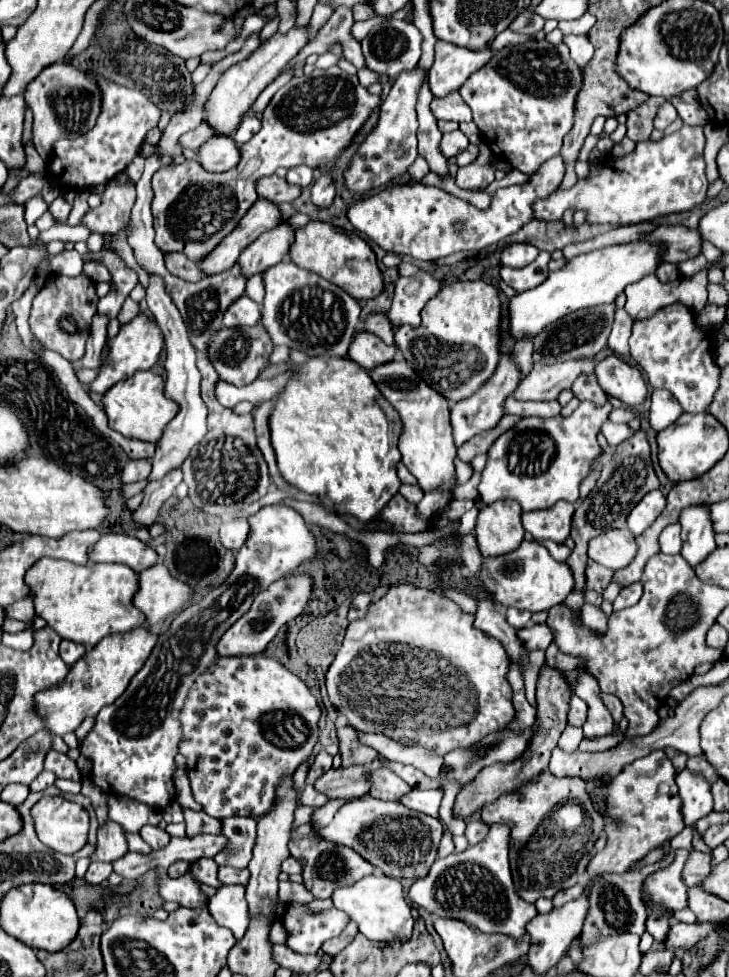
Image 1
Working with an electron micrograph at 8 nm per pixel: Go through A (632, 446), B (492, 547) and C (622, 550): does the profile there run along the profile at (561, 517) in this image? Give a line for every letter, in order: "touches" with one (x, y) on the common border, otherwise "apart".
A: touches (571, 520)
B: touches (521, 522)
C: apart

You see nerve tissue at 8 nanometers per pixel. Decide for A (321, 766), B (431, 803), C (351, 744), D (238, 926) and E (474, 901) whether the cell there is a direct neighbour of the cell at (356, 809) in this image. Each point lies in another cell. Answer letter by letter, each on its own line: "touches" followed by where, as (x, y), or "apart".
A: apart
B: touches (416, 810)
C: apart
D: apart
E: touches (428, 872)

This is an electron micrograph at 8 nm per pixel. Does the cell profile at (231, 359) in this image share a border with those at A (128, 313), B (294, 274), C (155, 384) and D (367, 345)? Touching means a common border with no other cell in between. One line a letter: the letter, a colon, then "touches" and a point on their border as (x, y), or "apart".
A: apart
B: touches (268, 332)
C: apart
D: apart

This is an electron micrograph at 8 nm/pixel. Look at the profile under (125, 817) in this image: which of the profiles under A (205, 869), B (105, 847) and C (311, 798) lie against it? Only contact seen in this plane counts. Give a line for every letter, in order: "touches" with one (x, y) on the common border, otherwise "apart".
A: apart
B: touches (118, 823)
C: apart

